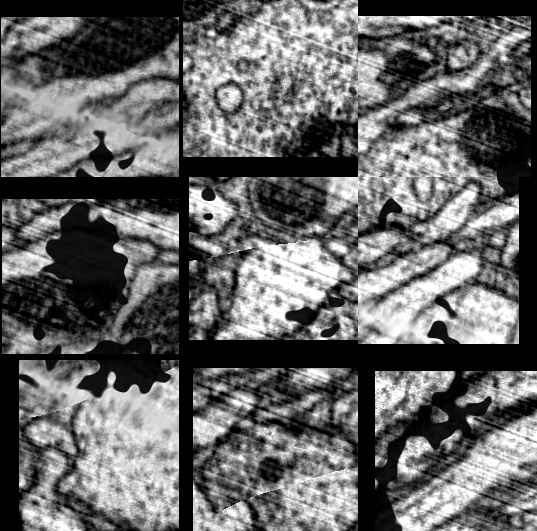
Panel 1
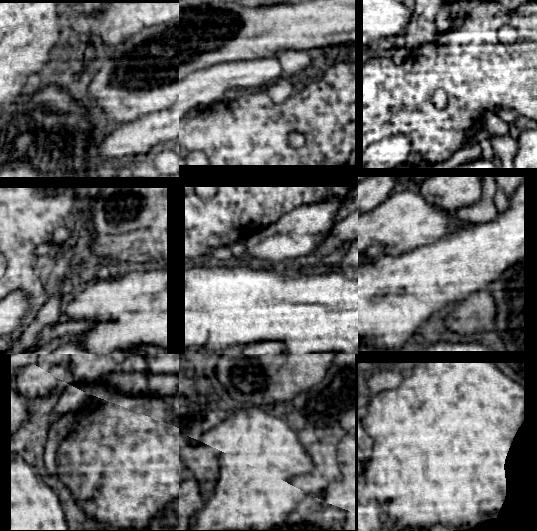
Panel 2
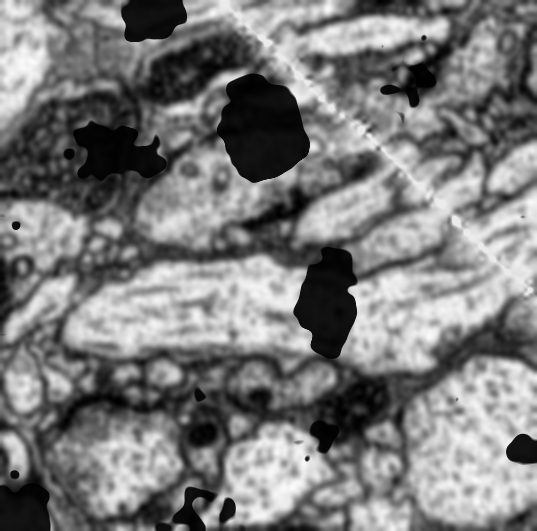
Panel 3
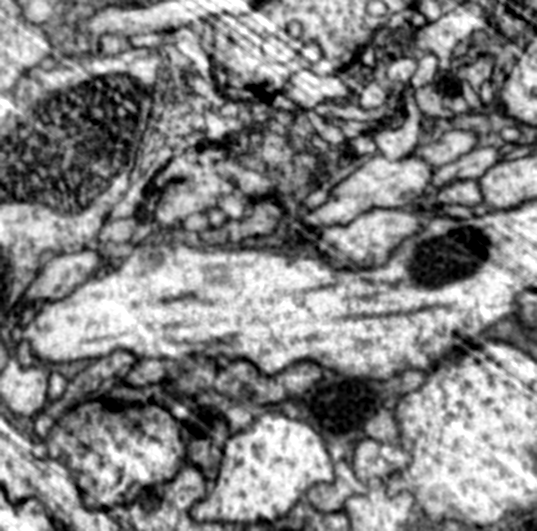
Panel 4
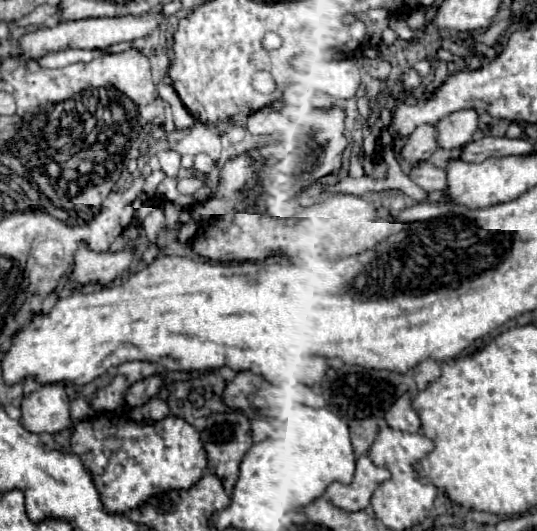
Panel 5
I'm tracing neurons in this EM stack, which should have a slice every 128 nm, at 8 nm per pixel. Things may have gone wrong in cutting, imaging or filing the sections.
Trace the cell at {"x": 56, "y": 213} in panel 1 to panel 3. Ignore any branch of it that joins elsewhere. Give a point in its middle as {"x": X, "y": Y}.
{"x": 466, "y": 188}

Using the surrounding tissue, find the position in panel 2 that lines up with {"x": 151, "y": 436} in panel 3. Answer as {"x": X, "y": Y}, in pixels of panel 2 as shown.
{"x": 167, "y": 434}

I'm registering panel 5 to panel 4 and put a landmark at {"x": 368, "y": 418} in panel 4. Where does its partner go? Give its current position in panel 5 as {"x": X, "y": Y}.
{"x": 388, "y": 407}

